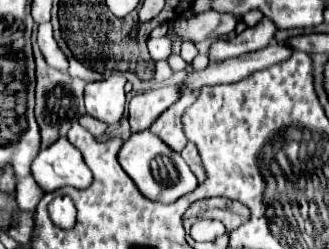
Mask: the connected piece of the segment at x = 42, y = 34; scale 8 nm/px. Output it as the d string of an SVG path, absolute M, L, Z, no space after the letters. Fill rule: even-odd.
M39 24L37 28L37 44L43 52L43 58L45 62L49 62L49 66L57 68L57 70L67 70L69 62L65 58L65 54L59 50L55 38L53 38L53 30L51 30L51 24Z

